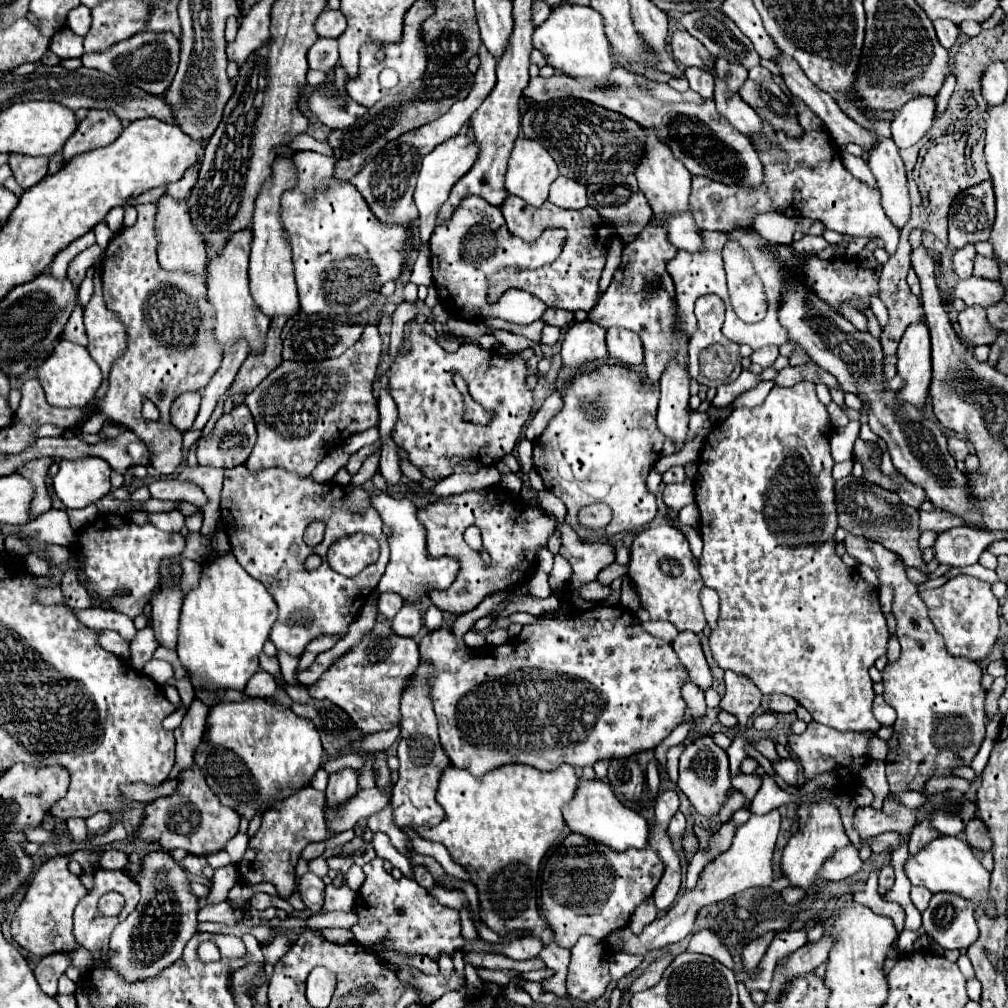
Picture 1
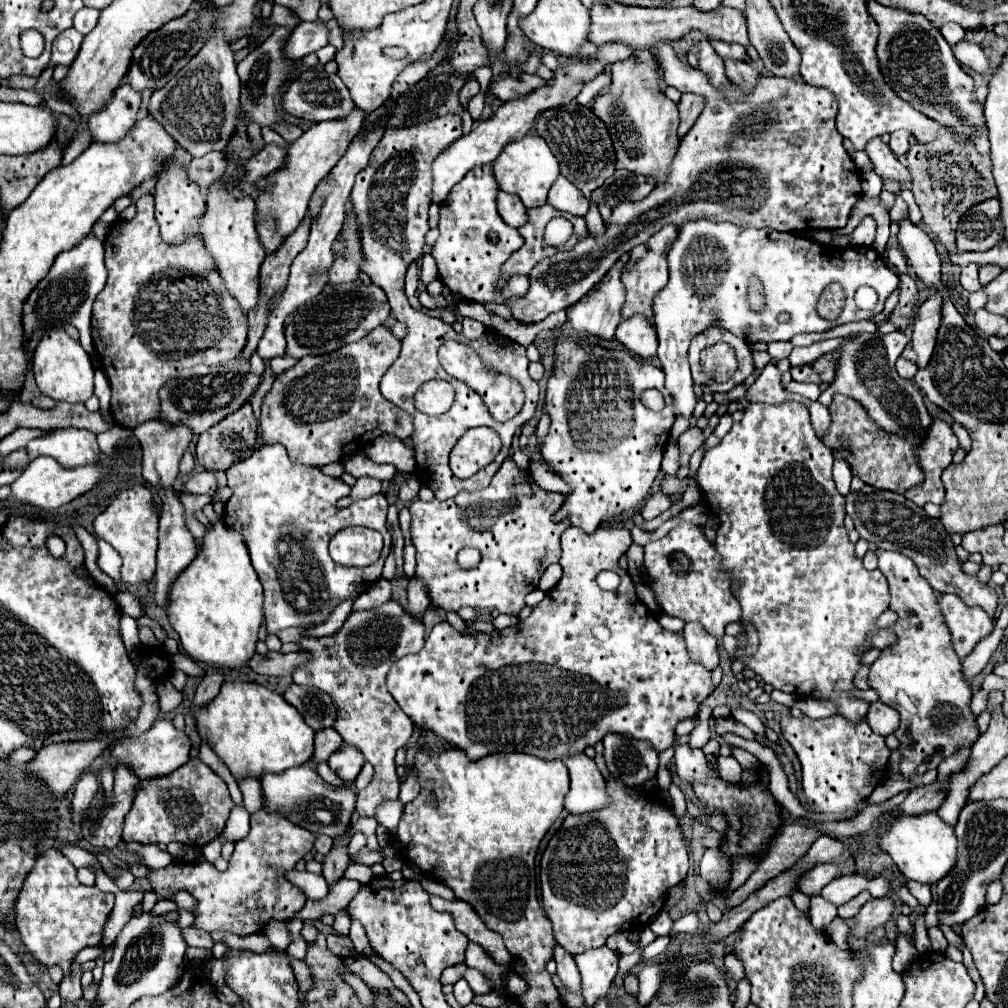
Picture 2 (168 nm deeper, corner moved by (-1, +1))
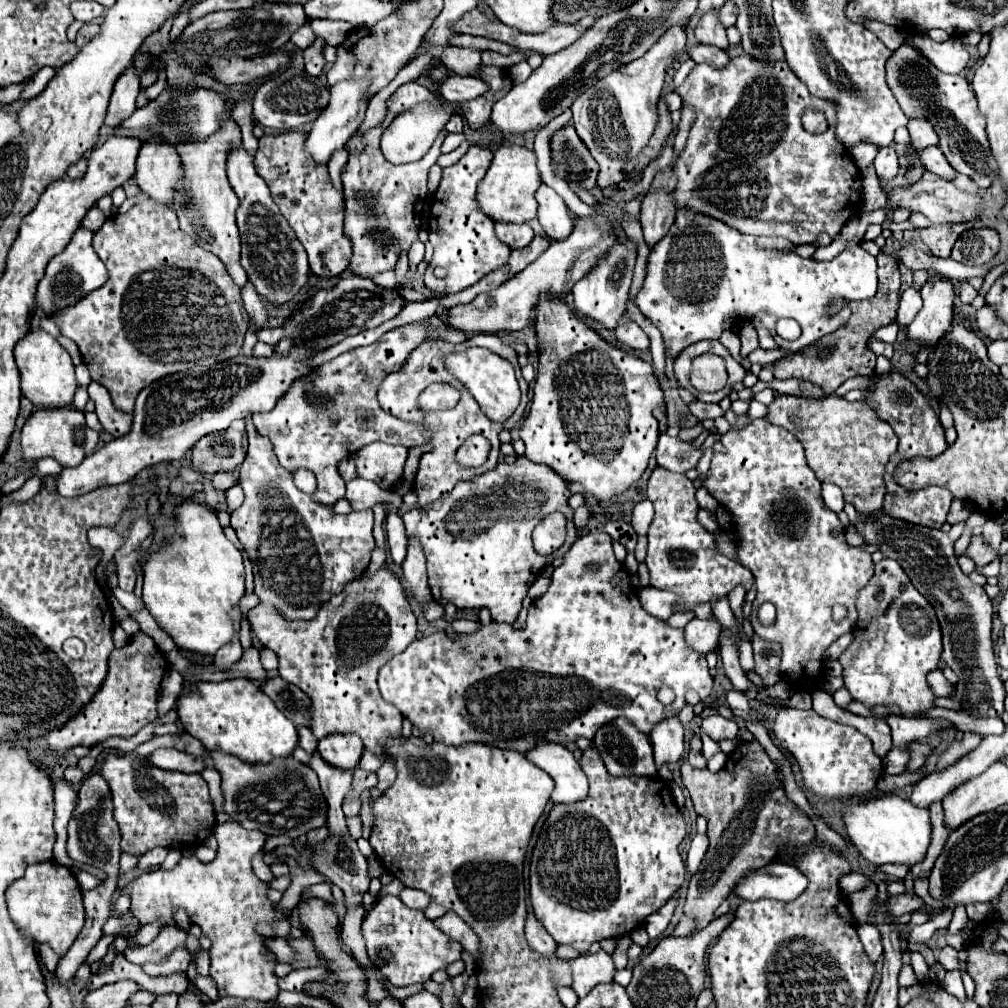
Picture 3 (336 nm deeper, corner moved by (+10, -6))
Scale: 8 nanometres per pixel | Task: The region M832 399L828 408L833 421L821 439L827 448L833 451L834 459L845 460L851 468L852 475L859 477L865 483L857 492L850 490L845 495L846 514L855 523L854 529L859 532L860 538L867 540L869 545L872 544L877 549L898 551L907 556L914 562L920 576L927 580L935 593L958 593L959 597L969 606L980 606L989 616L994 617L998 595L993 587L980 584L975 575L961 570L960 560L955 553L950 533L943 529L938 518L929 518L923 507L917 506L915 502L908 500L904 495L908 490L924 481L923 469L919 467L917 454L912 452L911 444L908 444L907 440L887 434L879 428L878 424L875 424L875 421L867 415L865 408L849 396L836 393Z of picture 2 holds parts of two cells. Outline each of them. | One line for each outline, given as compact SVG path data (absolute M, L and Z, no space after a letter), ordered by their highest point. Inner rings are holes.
M836 393L832 399L828 408L833 421L821 439L833 451L834 459L845 460L852 475L859 477L865 484L897 494L905 494L924 481L917 454L912 452L907 440L887 434L879 428L867 415L865 408L849 396Z
M865 484L860 490L845 495L846 514L855 523L860 538L877 549L898 551L907 556L935 593L958 593L969 606L980 606L991 617L997 609L998 595L991 585L980 584L976 576L961 570L954 544L938 518L929 518L924 508L908 500L904 494Z

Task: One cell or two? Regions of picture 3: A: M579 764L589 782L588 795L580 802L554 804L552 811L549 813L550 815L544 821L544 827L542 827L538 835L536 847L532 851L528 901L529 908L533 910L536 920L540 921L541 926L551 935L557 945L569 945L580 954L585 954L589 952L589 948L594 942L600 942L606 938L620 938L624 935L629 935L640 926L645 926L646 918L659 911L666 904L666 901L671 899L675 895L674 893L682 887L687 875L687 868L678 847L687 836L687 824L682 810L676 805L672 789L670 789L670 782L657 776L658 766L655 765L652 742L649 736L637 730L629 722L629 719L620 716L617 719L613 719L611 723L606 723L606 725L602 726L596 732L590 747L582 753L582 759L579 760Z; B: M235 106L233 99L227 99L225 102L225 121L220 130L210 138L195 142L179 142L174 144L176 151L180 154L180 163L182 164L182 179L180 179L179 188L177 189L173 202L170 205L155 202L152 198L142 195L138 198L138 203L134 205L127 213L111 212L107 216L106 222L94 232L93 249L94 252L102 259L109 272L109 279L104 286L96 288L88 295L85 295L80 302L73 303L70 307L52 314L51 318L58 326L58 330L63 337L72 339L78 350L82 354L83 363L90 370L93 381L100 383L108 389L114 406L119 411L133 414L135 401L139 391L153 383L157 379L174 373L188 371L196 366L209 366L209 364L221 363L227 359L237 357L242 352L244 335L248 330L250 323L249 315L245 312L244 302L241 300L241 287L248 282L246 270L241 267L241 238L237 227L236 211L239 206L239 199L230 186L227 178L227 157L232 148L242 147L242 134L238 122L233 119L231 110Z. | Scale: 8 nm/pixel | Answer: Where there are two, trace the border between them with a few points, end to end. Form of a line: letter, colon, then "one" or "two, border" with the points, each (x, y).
A: two, border (593, 741), (605, 769), (610, 774), (656, 776)
B: two, border (170, 204), (177, 216), (178, 225), (201, 246), (219, 258), (227, 273), (240, 288)

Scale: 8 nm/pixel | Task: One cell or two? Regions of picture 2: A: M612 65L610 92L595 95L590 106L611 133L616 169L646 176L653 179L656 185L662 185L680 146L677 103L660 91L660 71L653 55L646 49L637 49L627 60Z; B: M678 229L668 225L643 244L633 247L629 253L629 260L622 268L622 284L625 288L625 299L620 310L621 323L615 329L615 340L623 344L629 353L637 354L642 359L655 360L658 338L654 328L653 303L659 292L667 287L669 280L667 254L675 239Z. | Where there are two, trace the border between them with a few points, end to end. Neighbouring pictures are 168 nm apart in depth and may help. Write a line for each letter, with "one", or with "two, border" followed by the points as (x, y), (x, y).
A: one
B: two, border (622, 320), (639, 314), (652, 324)

